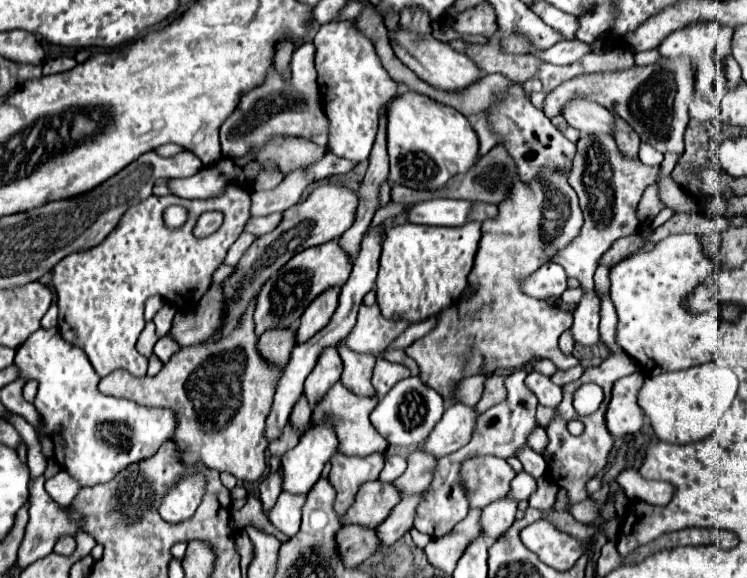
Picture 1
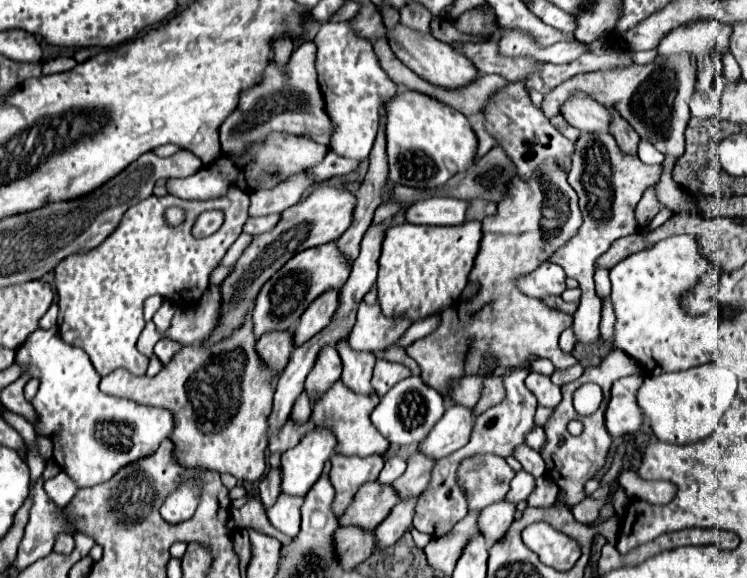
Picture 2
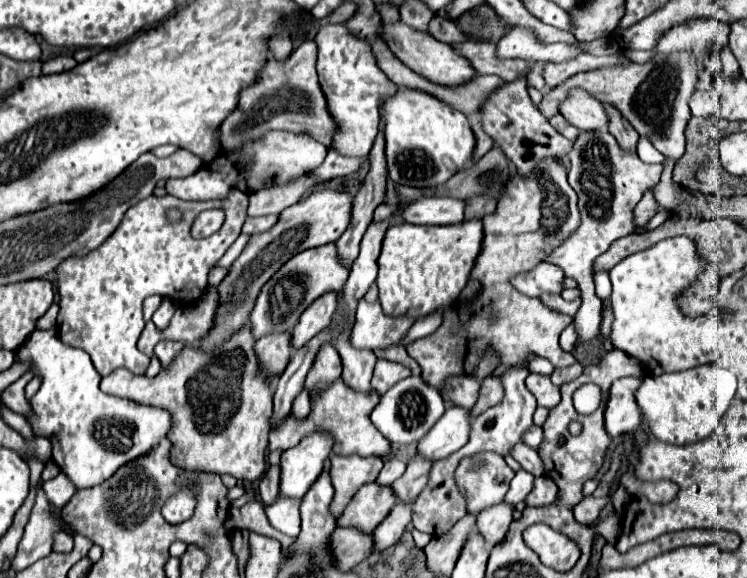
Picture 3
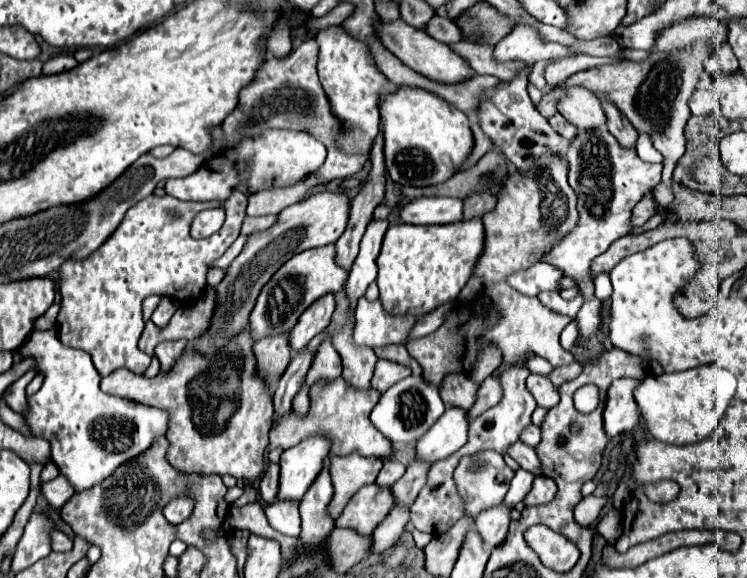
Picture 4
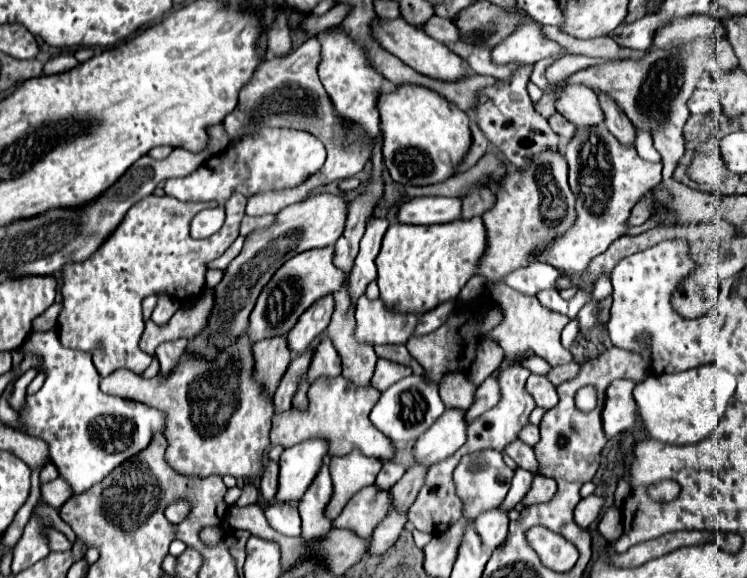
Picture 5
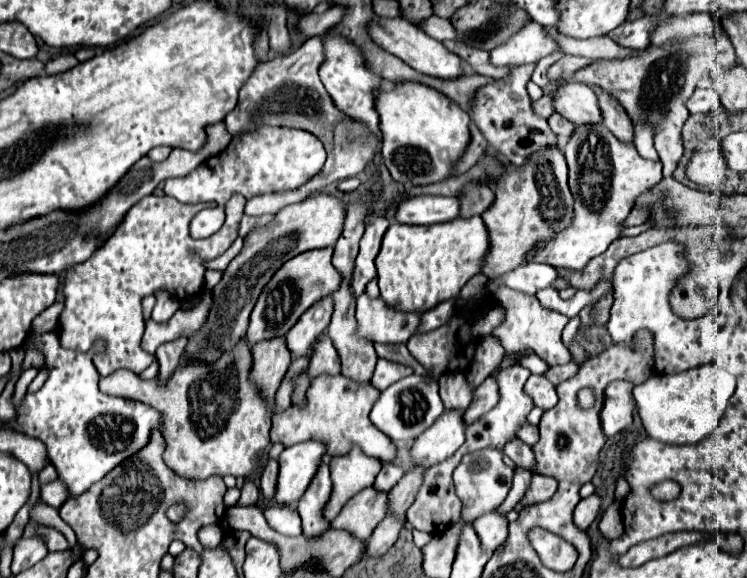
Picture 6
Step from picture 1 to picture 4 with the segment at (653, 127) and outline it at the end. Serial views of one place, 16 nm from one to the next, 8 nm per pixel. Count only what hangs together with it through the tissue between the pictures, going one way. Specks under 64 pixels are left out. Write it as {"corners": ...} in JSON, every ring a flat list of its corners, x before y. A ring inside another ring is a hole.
{"corners":[[706,42,702,46,690,46,678,52,660,52,654,48,646,58,646,62,622,60,618,64,614,62,584,72,576,72,562,86,544,94,542,100,536,104,536,110,544,118,554,116,556,102,560,100,564,90,568,86,582,84,584,88,592,90,596,96,604,96,612,100,638,132,648,132,652,136,654,148,664,156,664,168,670,168,670,172,662,172,662,180,670,180,676,162,684,154,684,126,690,118,688,98,696,90,696,82,700,78,700,72,704,70,704,62,712,56,712,52,714,52,712,42]]}

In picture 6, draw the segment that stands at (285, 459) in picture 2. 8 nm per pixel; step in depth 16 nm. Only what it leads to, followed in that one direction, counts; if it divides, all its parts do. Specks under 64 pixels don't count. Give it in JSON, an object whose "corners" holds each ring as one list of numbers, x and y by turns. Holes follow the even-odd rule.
{"corners":[[308,440,296,446,284,448,280,454,280,472,276,480,274,502,282,506,290,506,300,500,304,490,308,488,312,476,320,466,320,458,324,454,324,444]]}

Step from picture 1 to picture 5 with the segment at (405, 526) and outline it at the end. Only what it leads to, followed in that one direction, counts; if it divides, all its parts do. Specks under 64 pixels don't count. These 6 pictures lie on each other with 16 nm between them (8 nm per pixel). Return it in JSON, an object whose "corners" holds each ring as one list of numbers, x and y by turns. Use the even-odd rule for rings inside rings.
{"corners":[[388,512,388,516,376,526,374,534,370,536,368,542,368,554,370,556,380,556,384,554,400,536,402,528,406,526,406,512,398,514,398,512]]}

